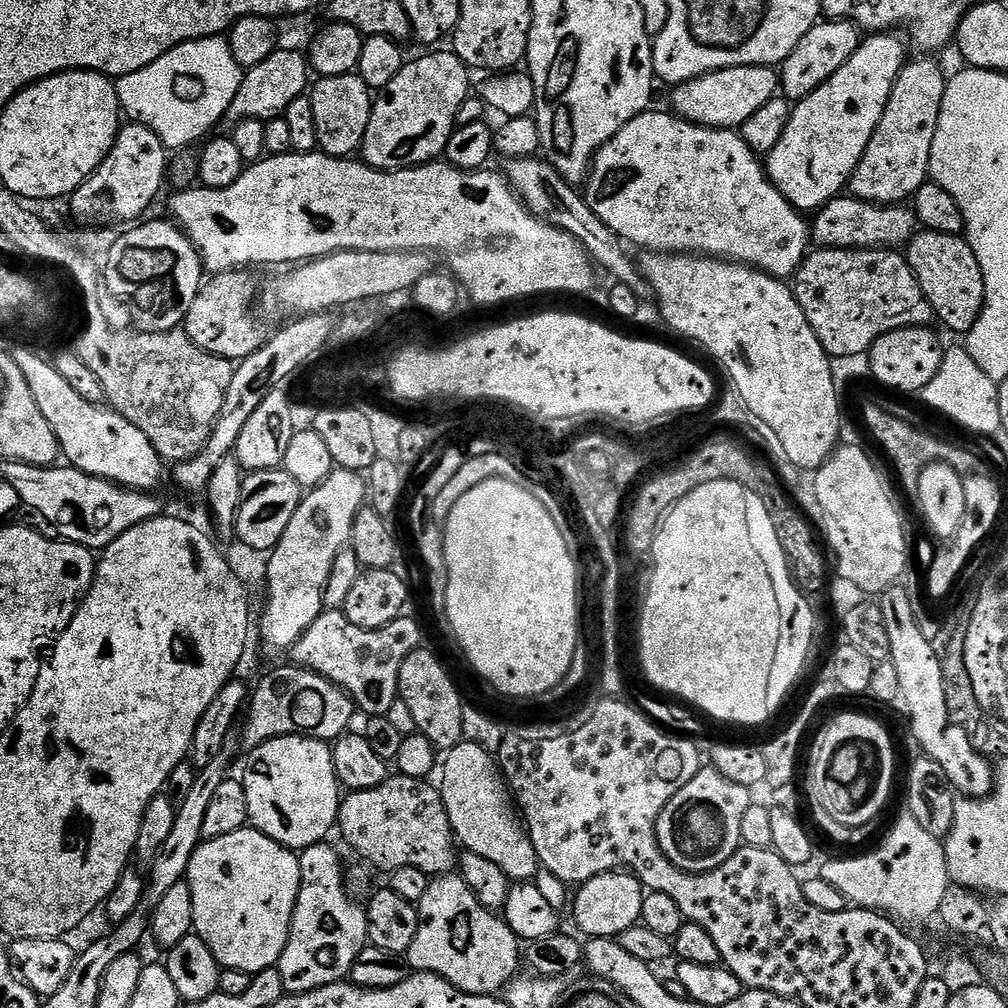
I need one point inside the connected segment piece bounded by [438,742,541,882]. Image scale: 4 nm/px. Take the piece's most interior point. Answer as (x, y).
(483, 816)

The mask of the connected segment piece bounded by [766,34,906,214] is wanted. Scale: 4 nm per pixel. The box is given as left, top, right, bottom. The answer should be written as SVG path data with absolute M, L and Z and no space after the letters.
M872 34L861 39L858 50L818 90L814 90L805 100L795 101L790 122L786 122L786 130L774 150L766 153L766 171L772 179L772 185L802 214L812 214L836 199L847 189L852 181L858 162L862 162L862 154L866 154L866 146L870 146L870 138L874 138L874 130L878 130L878 122L882 122L882 114L886 110L886 102L892 93L892 85L900 71L904 69L906 55L904 44L896 34Z

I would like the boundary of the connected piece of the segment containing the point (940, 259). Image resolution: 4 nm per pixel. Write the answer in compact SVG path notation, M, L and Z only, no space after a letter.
M920 230L906 245L906 259L918 278L918 286L922 286L922 294L930 302L935 319L941 320L952 332L970 331L984 309L984 283L978 258L974 258L967 239L963 235Z

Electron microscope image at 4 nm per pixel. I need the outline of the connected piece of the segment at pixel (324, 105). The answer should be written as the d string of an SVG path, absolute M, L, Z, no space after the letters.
M359 74L321 76L311 85L310 95L318 130L319 151L325 156L355 157L361 151L366 138L366 126L370 126L373 89L368 88L366 82L362 82Z

